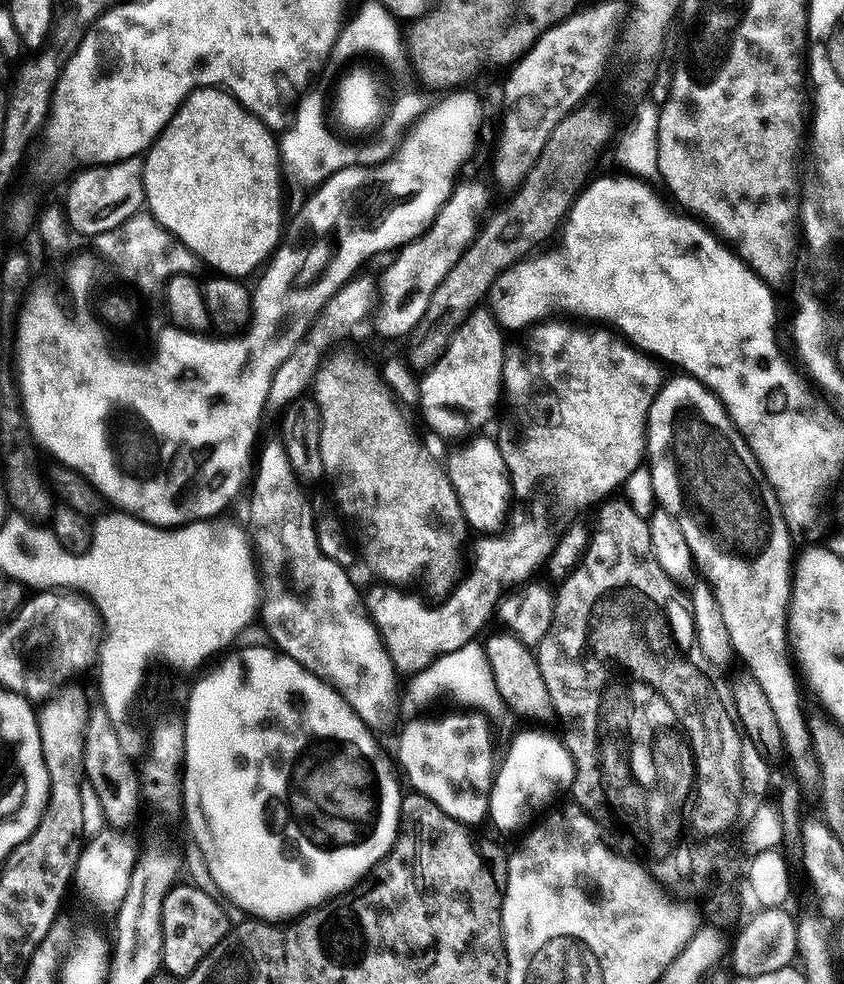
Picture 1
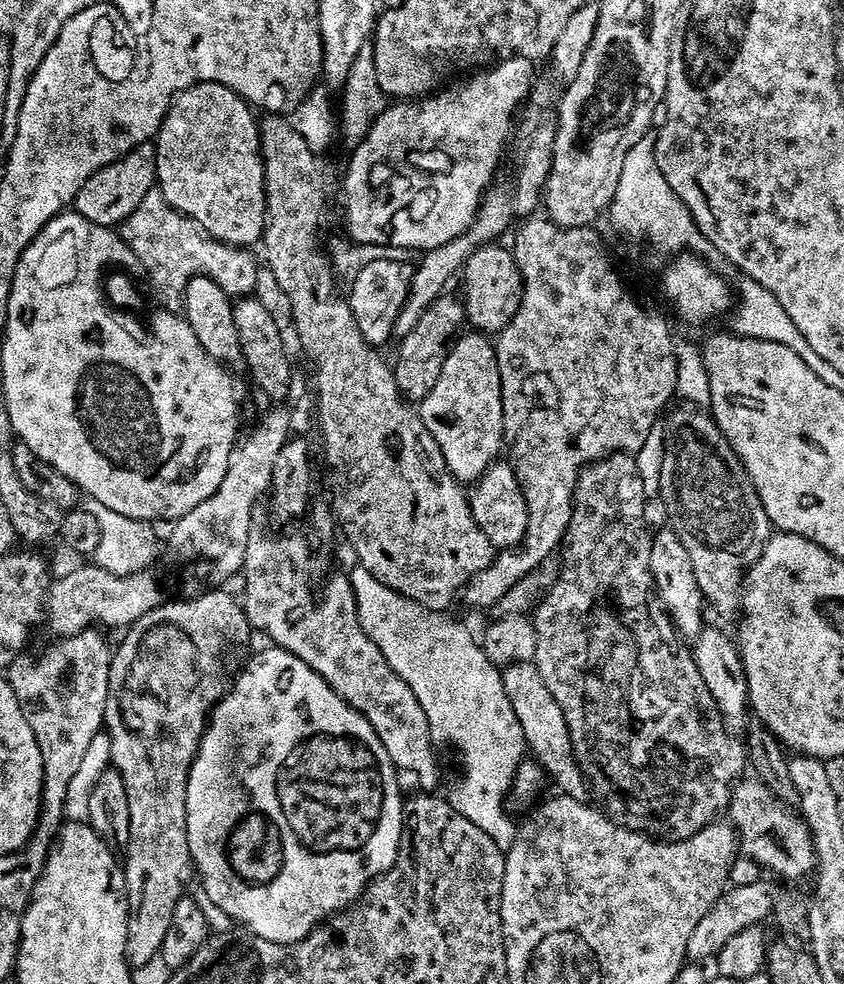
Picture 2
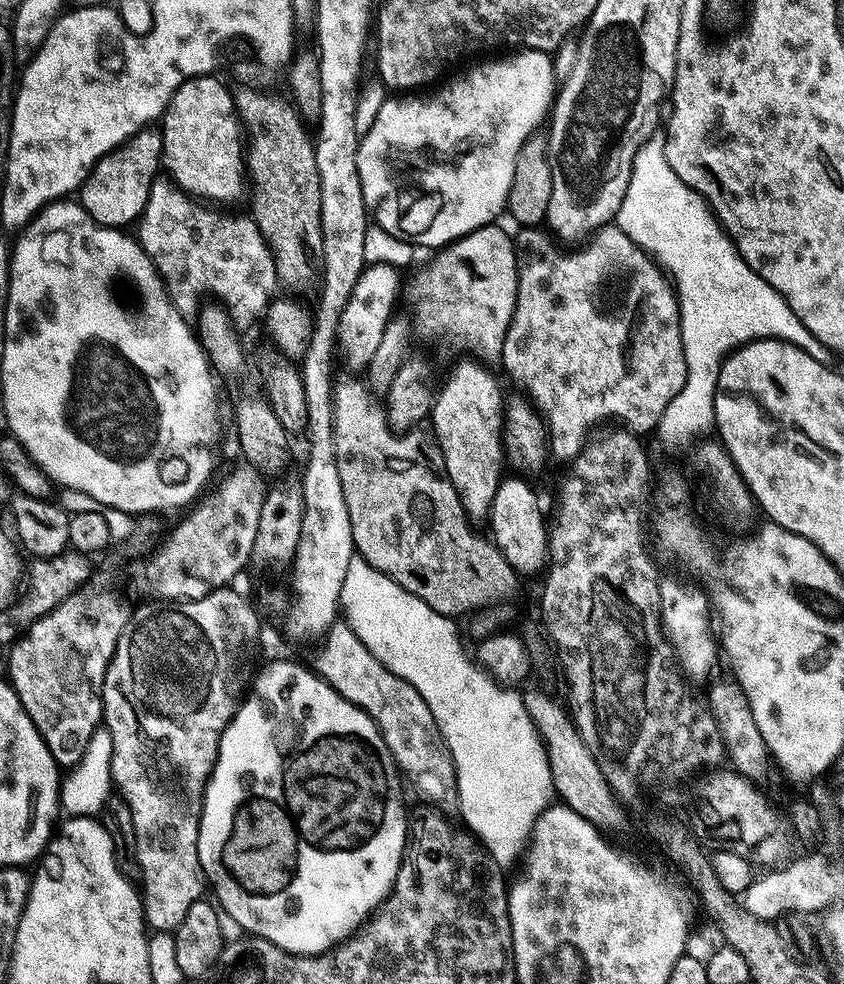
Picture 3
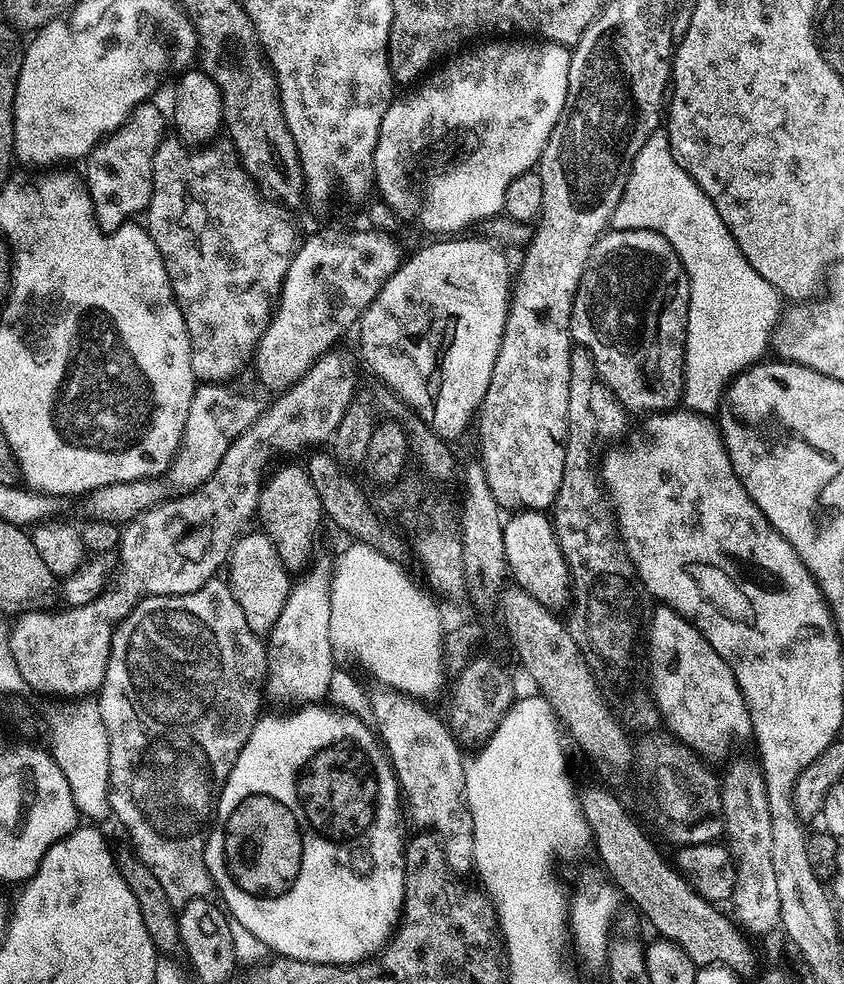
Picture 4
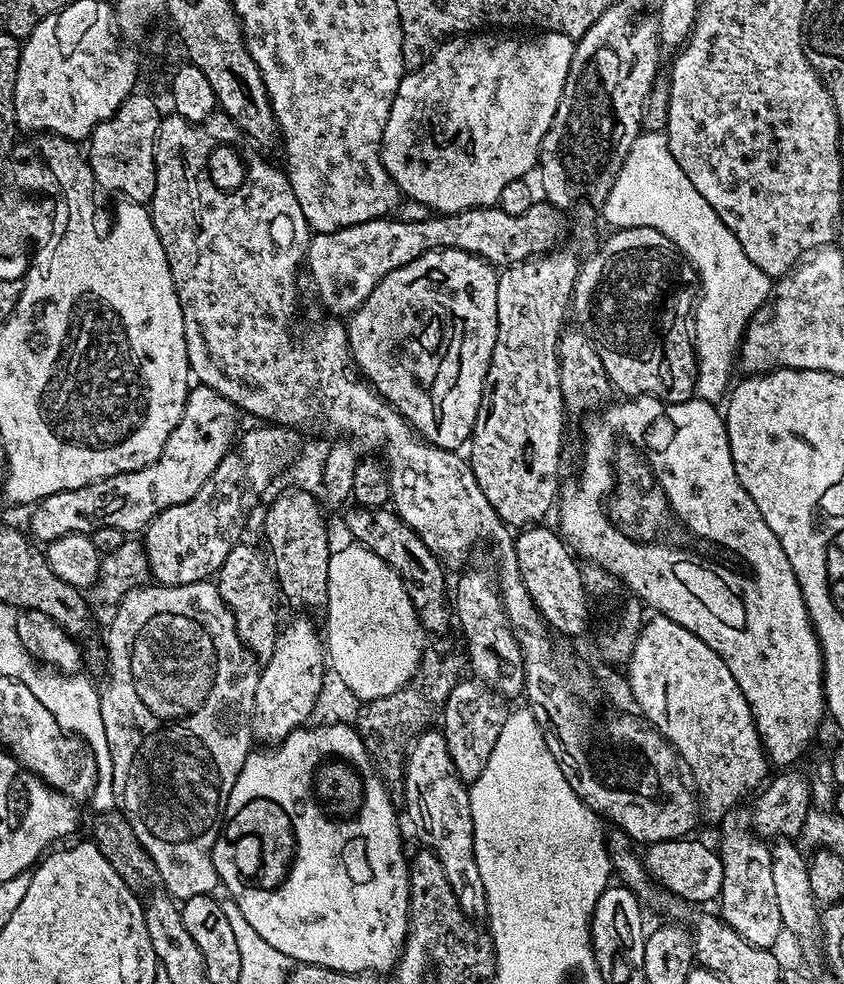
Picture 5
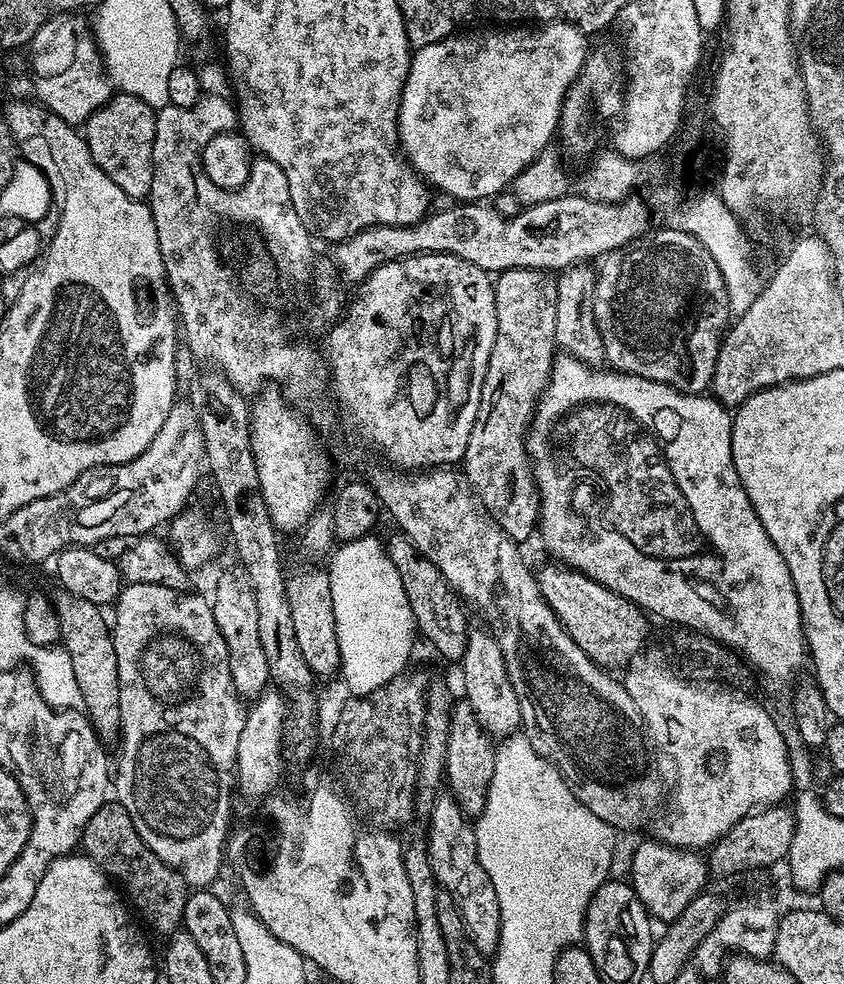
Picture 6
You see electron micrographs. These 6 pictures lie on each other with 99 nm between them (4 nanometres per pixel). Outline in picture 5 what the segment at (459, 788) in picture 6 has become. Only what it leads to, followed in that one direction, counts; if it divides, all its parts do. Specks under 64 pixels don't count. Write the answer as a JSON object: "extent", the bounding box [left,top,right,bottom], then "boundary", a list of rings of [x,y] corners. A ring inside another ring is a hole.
{"extent":[442,678,506,782],"boundary":[[[461,678],[456,681],[454,690],[450,690],[450,698],[446,698],[442,709],[442,731],[446,750],[450,750],[454,770],[461,780],[471,782],[480,777],[482,770],[486,770],[486,762],[490,762],[490,754],[494,754],[494,746],[506,719],[503,706],[488,685],[476,678]]]}

